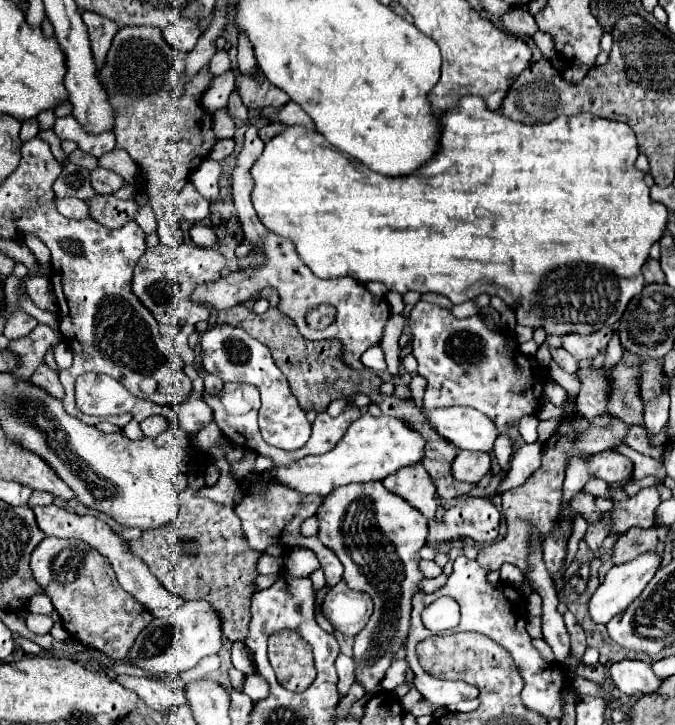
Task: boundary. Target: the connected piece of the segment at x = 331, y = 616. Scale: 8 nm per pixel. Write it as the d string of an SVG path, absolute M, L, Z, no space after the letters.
M344 581L336 583L324 597L322 615L344 637L354 637L372 615L372 599L366 593L350 591Z

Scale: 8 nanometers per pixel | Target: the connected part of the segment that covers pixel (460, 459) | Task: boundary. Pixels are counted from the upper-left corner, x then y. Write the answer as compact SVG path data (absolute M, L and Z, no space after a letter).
M458 451L454 463L452 463L452 475L458 481L478 483L492 465L490 453L472 453L472 451Z

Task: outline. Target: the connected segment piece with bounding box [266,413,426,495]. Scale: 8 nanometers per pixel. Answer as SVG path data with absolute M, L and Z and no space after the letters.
M364 413L350 425L350 429L332 451L324 455L308 455L304 459L292 461L292 465L272 467L266 473L270 475L272 483L284 485L298 493L328 495L334 487L362 481L382 481L384 477L396 473L400 467L420 463L424 455L424 445L426 439L420 433L412 431L404 421L386 415L372 417Z

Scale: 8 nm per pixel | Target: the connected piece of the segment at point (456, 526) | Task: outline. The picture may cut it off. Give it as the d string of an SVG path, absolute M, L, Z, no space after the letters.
M464 495L458 503L448 507L442 521L428 519L428 545L442 545L446 541L466 537L476 543L492 543L498 537L500 511L486 497Z

